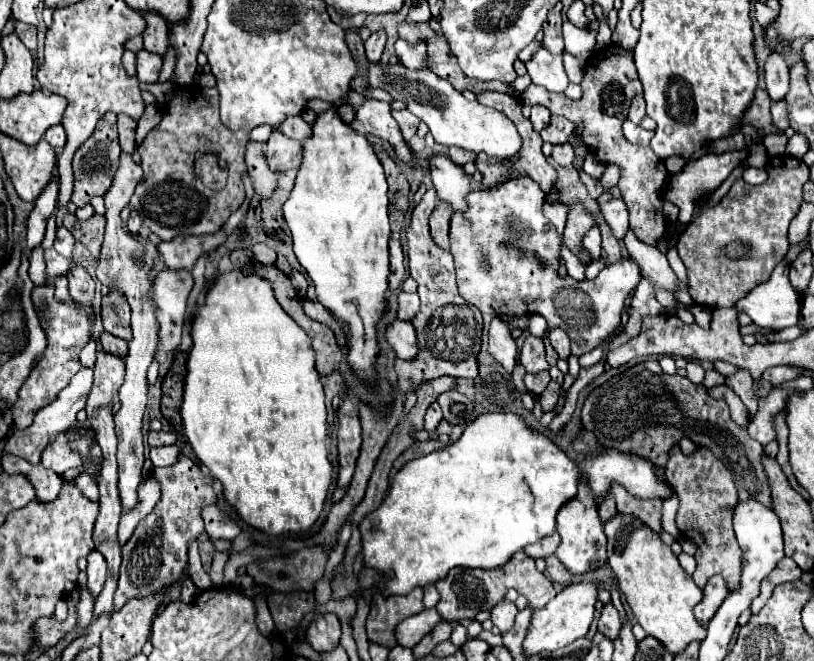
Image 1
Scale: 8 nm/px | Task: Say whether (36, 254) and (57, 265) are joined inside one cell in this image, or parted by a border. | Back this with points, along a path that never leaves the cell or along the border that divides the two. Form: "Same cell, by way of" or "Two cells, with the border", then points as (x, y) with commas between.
Two cells, with the border (43, 250), (46, 273), (45, 285)

